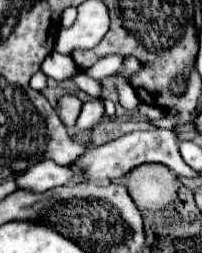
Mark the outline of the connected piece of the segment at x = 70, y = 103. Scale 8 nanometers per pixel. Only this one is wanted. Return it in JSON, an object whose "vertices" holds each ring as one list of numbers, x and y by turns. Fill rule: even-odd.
{"vertices":[[62,96,60,100,58,100,58,116,60,116,60,120,68,126,68,128,72,128,74,124,76,124,76,118,78,118,78,114,80,114,80,110,82,110,82,100,80,98,76,98,76,96]]}

